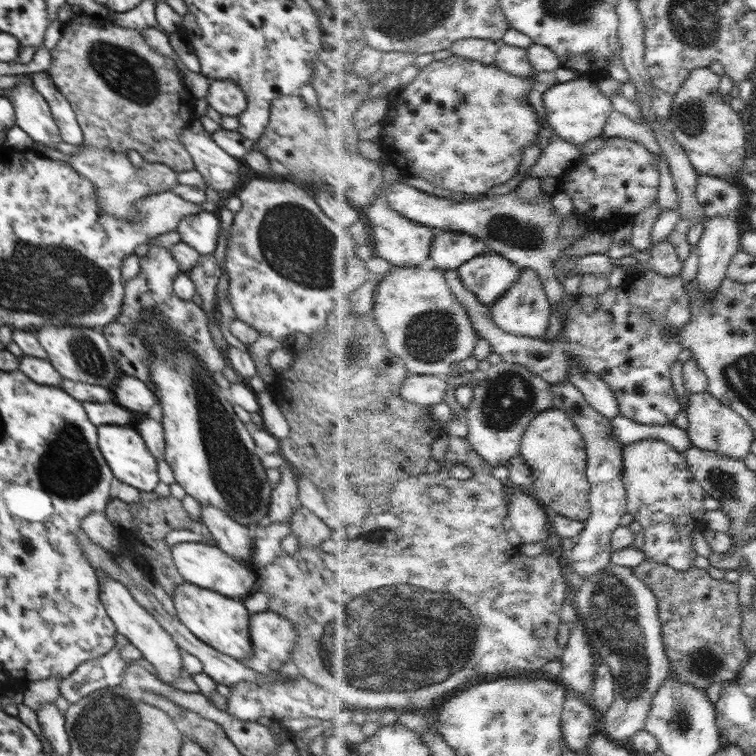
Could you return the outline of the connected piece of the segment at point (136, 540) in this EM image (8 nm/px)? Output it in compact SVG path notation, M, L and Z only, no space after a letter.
M153 491L141 492L139 500L128 506L130 512L136 514L137 522L133 522L133 526L130 526L129 530L115 526L120 550L114 553L114 558L116 562L121 561L122 557L130 558L150 579L158 582L158 586L162 586L162 590L167 591L168 595L173 597L175 588L184 584L185 580L174 566L171 548L165 542L166 537L174 530L193 530L197 529L198 525L186 512L180 498L174 498L172 495L158 496Z

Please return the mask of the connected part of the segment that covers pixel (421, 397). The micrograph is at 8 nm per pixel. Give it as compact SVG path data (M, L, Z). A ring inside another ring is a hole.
M412 373L402 386L402 397L416 404L433 407L446 401L448 388L450 384L441 376Z

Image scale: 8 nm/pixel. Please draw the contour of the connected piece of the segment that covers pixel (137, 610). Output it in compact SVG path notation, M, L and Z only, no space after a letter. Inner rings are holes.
M106 579L99 583L99 599L105 607L105 611L113 620L116 630L128 639L140 650L142 658L148 660L158 678L164 682L178 682L185 672L182 667L182 657L180 657L181 648L176 641L172 640L170 633L162 628L162 625L156 621L154 615L145 610L133 597L128 588L120 581L114 579Z

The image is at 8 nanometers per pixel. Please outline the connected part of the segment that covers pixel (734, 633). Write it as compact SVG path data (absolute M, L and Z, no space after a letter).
M646 558L646 562L644 562L642 566L638 566L638 568L634 569L636 569L638 577L646 581L646 583L654 589L654 593L658 595L661 607L661 620L662 623L664 623L664 639L666 639L666 649L668 649L668 652L666 653L669 654L670 660L673 662L671 672L676 673L676 677L680 677L682 681L694 683L696 687L706 690L708 690L714 682L725 683L726 681L734 681L734 679L741 676L741 673L745 670L746 665L749 664L749 660L752 656L749 651L749 646L746 645L745 634L743 633L743 630L745 629L745 610L743 610L742 602L740 600L739 581L729 582L728 580L717 580L708 572L708 569L698 568L696 566L690 568L690 570L681 571L674 568L672 565L662 563L654 558Z

